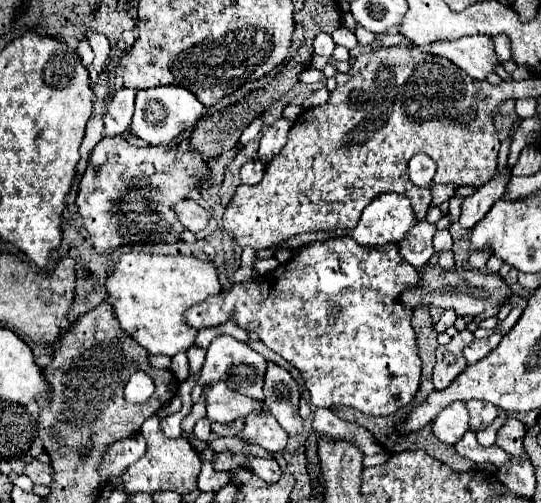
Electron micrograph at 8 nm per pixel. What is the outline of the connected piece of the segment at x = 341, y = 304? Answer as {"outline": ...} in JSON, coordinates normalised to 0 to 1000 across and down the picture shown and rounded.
{"outline":[[[612,473],[560,489],[549,509],[497,545],[409,577],[349,612],[338,624],[338,636],[364,656],[434,640],[449,656],[479,664],[497,696],[523,708],[556,740],[575,803],[586,811],[638,803],[671,823],[719,827],[741,807],[752,807],[774,775],[778,716],[771,704],[767,660],[760,652],[760,616],[738,600],[741,581],[752,569],[771,569],[771,561],[774,537],[738,509],[730,485],[693,489],[675,513],[667,513],[667,489],[652,473]]]}

